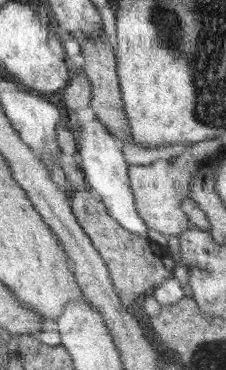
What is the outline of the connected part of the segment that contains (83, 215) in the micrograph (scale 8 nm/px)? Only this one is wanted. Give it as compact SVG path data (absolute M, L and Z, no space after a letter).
M74 190L74 196L70 198L70 206L72 206L72 212L76 214L78 224L90 234L92 242L102 252L102 258L108 262L108 270L112 274L114 286L120 290L120 300L126 308L130 308L140 294L148 296L158 286L162 286L168 278L174 278L176 260L170 256L168 246L160 246L146 236L138 236L138 234L122 228L114 220L114 216L108 212L104 202L94 200L90 196L90 192Z

